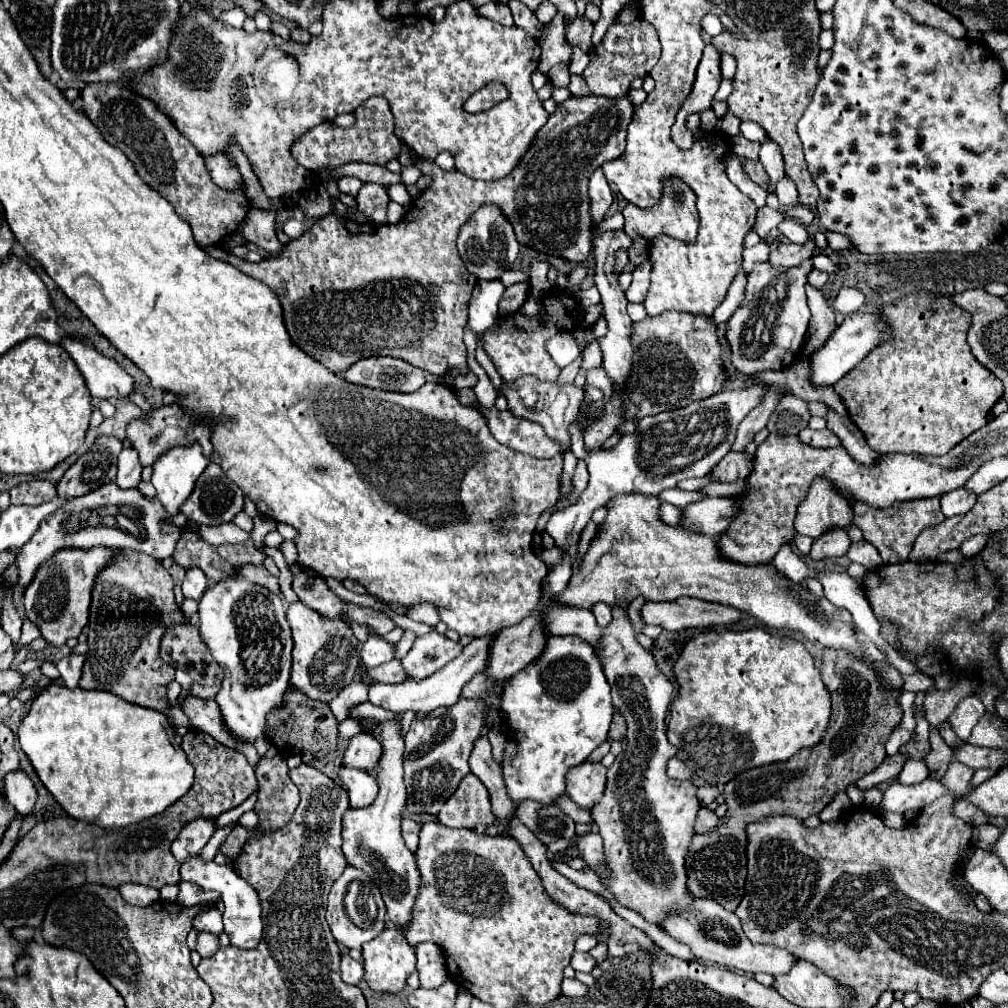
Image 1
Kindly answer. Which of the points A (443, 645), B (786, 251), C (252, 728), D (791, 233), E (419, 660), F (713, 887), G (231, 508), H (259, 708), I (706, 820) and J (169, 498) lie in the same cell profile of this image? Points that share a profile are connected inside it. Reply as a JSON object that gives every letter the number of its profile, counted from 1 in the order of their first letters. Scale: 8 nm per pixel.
{"A":1,"B":2,"C":3,"D":4,"E":1,"F":5,"G":6,"H":3,"I":7,"J":8}

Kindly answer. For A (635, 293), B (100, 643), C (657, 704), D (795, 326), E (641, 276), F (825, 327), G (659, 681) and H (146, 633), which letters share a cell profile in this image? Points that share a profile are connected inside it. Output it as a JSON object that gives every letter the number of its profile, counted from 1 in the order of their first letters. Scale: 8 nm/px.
{"A":1,"B":2,"C":3,"D":4,"E":1,"F":5,"G":3,"H":2}

